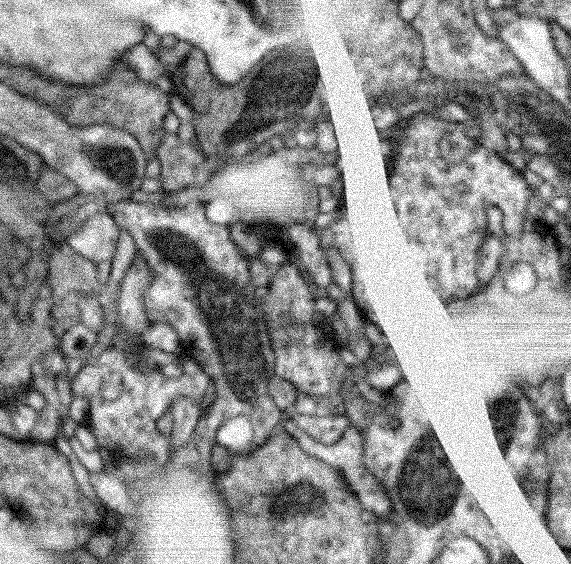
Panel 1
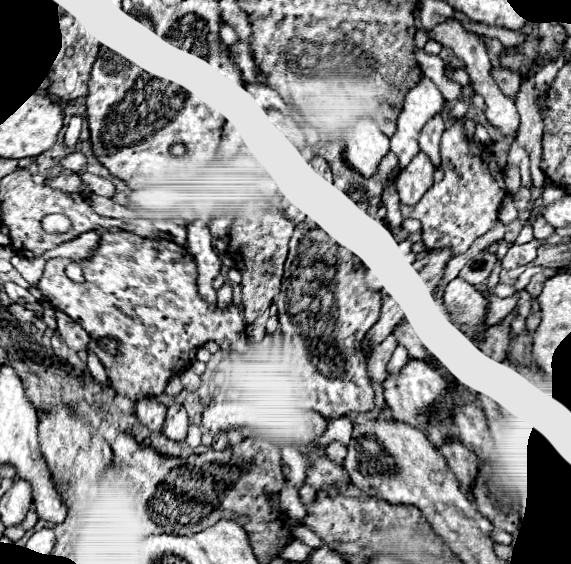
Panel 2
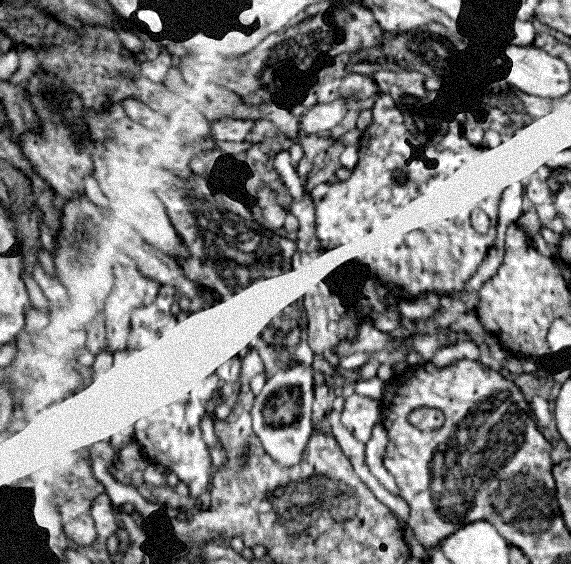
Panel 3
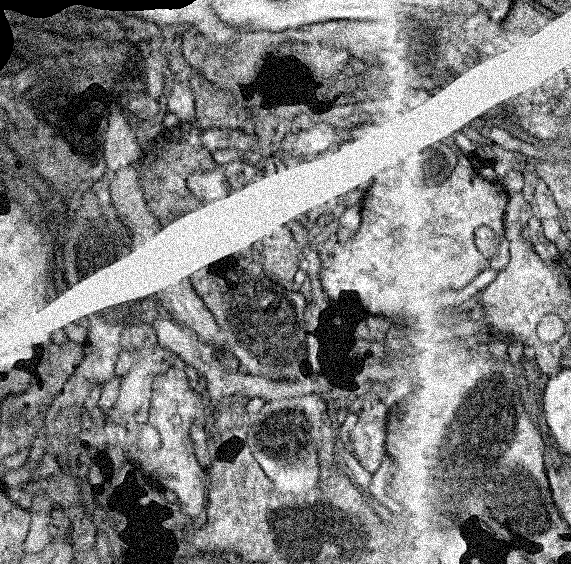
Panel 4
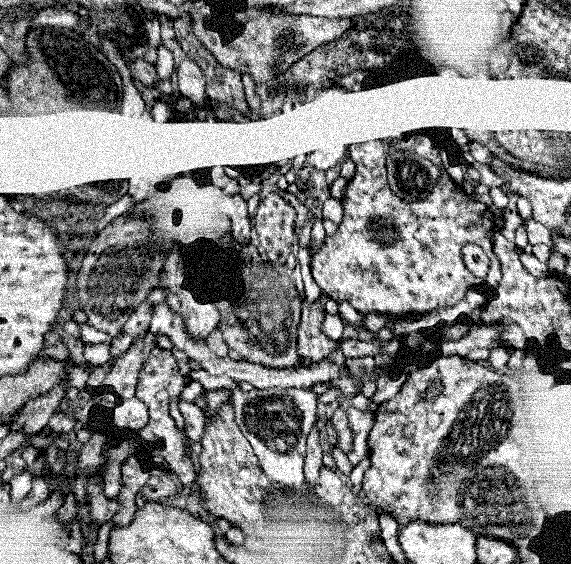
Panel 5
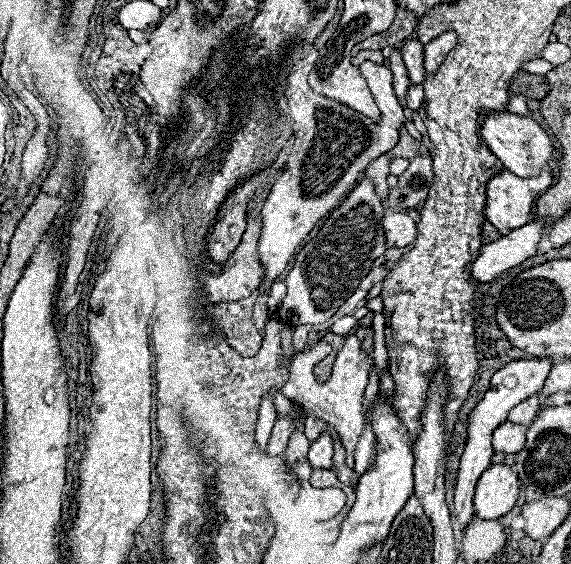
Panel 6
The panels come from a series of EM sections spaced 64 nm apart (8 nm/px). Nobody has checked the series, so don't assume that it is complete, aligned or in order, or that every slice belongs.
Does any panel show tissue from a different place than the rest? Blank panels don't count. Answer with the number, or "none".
6

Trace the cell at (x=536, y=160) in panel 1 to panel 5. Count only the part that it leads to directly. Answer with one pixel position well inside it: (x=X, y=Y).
(x=537, y=234)

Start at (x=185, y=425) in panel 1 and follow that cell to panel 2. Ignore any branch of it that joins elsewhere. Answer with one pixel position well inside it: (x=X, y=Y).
(x=417, y=177)

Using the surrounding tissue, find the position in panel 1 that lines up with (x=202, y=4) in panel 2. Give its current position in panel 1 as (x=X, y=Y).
(x=418, y=536)

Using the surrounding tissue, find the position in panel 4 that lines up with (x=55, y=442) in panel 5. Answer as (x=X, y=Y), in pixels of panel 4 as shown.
(x=72, y=472)

